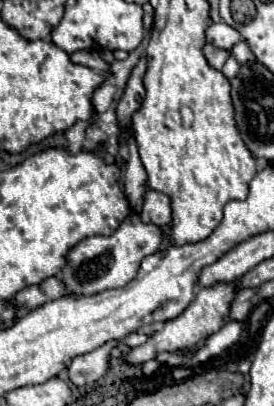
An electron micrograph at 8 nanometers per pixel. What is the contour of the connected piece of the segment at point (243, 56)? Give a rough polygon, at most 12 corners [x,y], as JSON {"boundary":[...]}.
{"boundary":[[241,40],[233,46],[233,56],[239,64],[253,62],[249,44]]}

